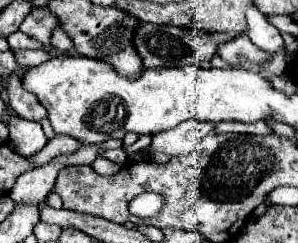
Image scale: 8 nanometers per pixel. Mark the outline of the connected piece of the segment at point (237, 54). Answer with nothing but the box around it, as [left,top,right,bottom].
[218,34,268,66]

